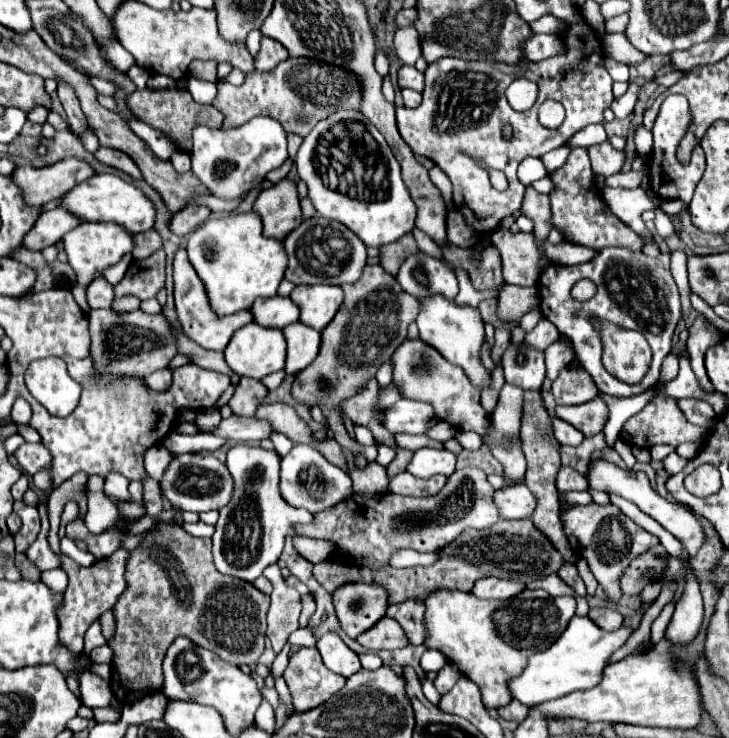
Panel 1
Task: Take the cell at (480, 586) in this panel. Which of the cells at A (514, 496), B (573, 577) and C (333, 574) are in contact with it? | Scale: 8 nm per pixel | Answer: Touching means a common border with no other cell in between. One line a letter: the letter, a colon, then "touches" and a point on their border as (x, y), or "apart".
A: apart
B: apart
C: touches (497, 577)

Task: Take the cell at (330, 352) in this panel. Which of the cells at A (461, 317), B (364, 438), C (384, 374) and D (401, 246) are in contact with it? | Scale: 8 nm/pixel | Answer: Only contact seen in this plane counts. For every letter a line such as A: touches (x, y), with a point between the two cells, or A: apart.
A: touches (419, 312)
B: touches (363, 444)
C: touches (380, 366)
D: touches (387, 272)

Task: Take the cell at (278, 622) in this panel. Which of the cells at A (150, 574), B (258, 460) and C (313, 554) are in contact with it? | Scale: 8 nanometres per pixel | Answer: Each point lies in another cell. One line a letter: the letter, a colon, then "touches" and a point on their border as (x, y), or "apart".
A: touches (266, 619)
B: touches (270, 564)
C: apart

